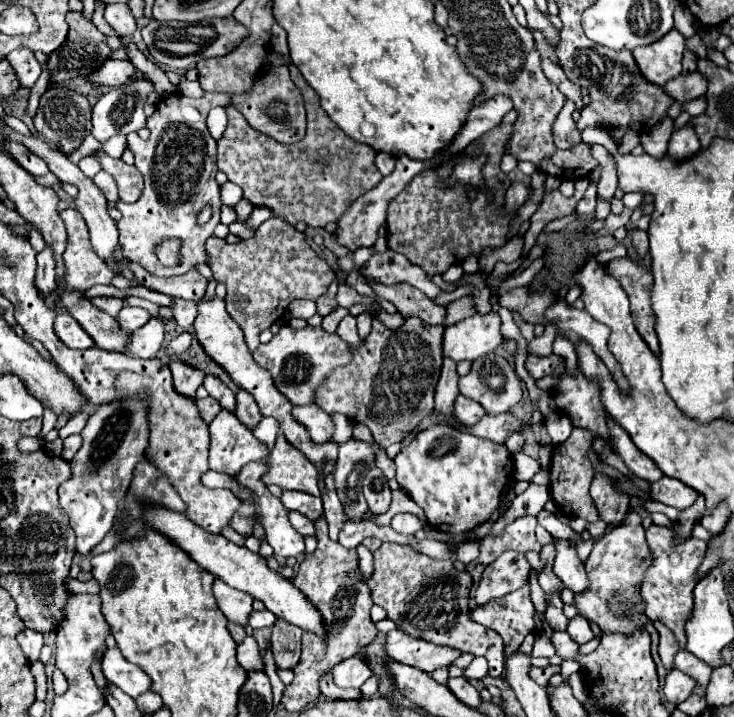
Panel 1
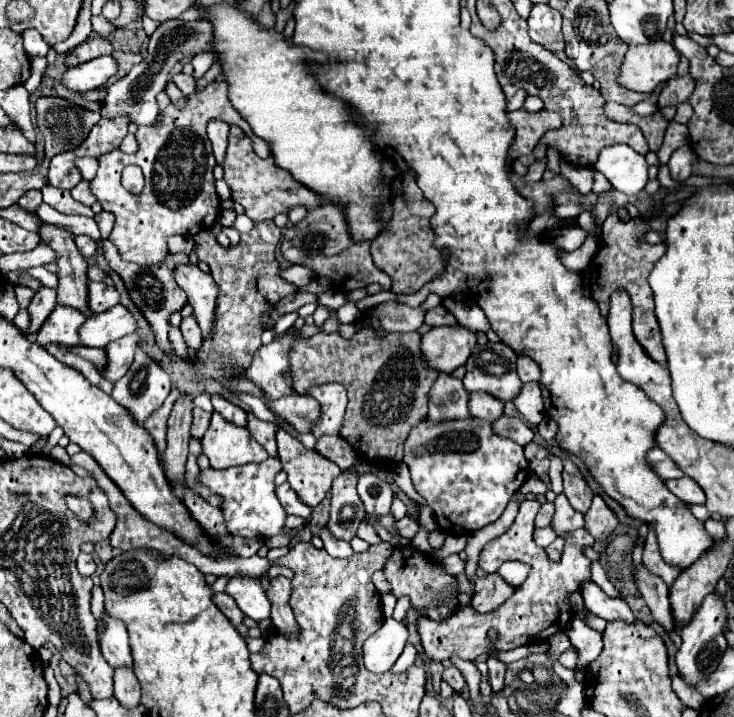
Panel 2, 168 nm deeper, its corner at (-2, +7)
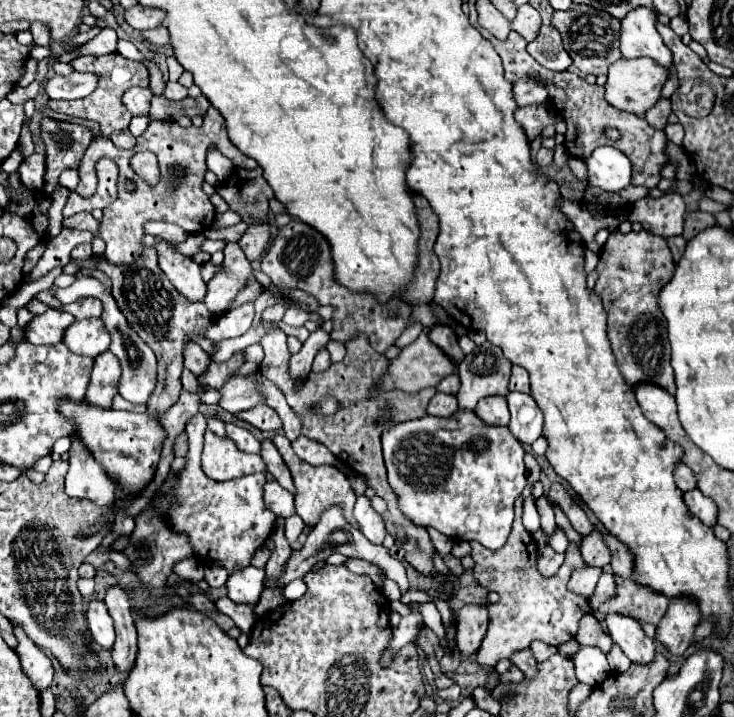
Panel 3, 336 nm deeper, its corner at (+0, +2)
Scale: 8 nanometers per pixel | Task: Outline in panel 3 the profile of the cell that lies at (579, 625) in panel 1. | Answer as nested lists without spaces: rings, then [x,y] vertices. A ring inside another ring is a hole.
[[[581,646],[573,656],[573,664],[577,680],[589,686],[597,686],[599,682],[603,682],[603,678],[607,678],[607,674],[611,674],[605,652],[597,646]]]

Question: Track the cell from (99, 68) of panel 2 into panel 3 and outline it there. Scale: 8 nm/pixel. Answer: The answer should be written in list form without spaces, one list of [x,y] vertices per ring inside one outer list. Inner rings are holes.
[[[71,72],[69,76],[55,74],[45,82],[45,92],[51,100],[75,100],[89,96],[95,90],[97,82],[99,78],[87,72]]]

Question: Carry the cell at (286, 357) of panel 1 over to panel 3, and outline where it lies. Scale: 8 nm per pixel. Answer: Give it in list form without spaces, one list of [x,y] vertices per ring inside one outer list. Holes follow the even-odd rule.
[[[255,374],[247,376],[233,376],[219,392],[221,392],[221,406],[227,412],[241,412],[251,406],[263,404],[263,398],[259,398],[259,390],[255,390]]]

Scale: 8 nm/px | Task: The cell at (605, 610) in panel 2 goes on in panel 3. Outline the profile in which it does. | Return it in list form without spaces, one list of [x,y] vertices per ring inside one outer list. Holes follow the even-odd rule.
[[[607,614],[607,618],[603,618],[603,624],[607,626],[613,642],[621,646],[631,662],[647,664],[653,660],[655,644],[651,638],[645,636],[639,622],[621,614]]]

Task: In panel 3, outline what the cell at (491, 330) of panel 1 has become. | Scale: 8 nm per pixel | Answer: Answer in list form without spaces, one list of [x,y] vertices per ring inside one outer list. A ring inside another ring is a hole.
[[[423,332],[415,342],[405,346],[391,362],[383,378],[383,390],[401,388],[403,392],[419,392],[427,386],[437,386],[445,376],[455,372],[455,362],[435,346]]]

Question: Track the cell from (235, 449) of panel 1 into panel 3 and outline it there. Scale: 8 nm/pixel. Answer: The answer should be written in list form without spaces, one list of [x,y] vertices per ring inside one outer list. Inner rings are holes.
[[[211,430],[205,432],[201,462],[203,462],[203,472],[211,480],[219,482],[265,470],[265,462],[259,454],[243,454],[239,448],[235,448],[233,442],[229,442],[227,436],[221,438]]]

